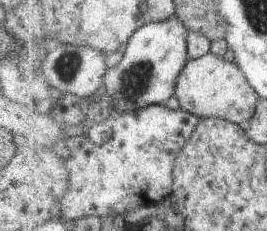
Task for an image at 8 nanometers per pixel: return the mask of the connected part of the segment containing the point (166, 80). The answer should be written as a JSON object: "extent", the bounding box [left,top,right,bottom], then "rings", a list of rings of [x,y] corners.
{"extent":[103,16,188,122],"rings":[[[175,16],[171,20],[161,23],[147,22],[146,26],[139,28],[127,44],[125,56],[123,60],[105,72],[103,78],[103,86],[106,93],[104,95],[105,104],[103,114],[107,116],[108,122],[112,122],[115,117],[118,117],[125,112],[137,112],[141,108],[146,108],[151,105],[165,104],[171,96],[175,95],[177,87],[177,78],[181,75],[181,70],[188,64],[188,28]]]}

